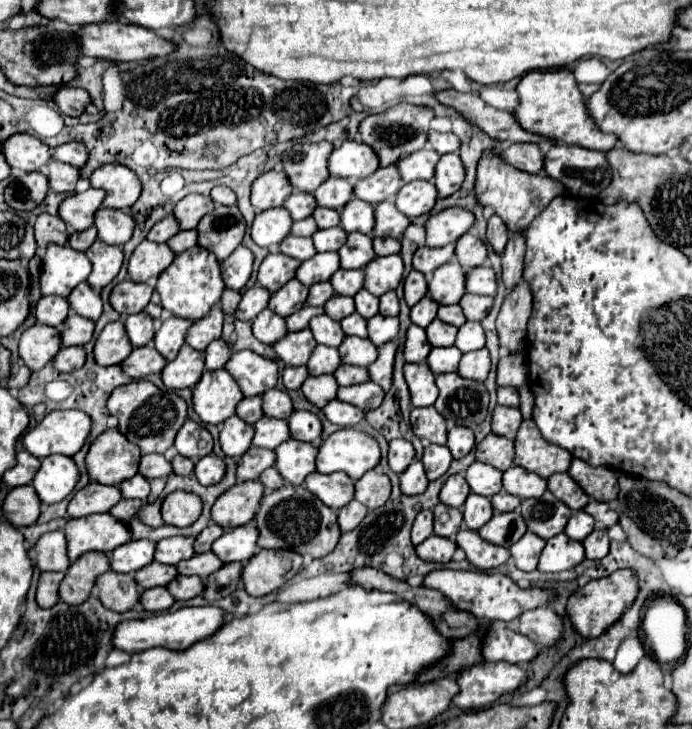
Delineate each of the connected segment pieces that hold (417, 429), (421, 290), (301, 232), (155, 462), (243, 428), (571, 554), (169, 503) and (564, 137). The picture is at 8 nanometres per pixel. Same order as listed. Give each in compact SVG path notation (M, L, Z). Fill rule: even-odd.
M434 406L412 410L412 430L418 438L428 438L434 444L446 444L448 440L446 420Z
M412 270L408 274L408 278L404 280L404 298L408 302L408 306L414 306L418 304L428 292L428 282L426 282L426 276L422 272L416 272Z
M304 218L304 220L298 220L292 224L292 234L294 236L312 236L314 232L318 230L318 226L314 224L314 218Z
M148 454L148 456L142 456L142 460L140 460L140 474L146 476L148 480L166 478L172 474L172 468L170 468L170 462L166 460L166 456Z
M232 416L222 424L220 446L226 456L240 458L242 454L246 454L248 448L252 446L252 438L254 438L254 426L246 424L238 416Z
M562 532L546 542L546 548L540 554L538 570L542 570L542 572L570 570L570 568L578 566L584 558L586 556L584 556L582 542L576 542Z
M172 492L162 504L162 518L172 526L190 526L202 514L202 500L190 492Z
M560 68L560 70L534 70L528 72L520 84L520 106L514 110L514 116L522 124L522 128L546 136L550 140L558 140L560 144L578 144L590 150L608 152L616 146L618 138L612 134L604 134L592 120L586 108L586 100L578 90L578 82L574 80L574 72Z

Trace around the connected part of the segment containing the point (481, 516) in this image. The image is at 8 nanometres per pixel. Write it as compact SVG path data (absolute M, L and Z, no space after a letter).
M468 494L464 502L464 522L472 530L480 530L492 518L492 504L486 496Z

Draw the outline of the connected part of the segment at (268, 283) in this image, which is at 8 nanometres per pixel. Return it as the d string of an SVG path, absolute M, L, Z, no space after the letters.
M268 254L258 270L258 282L270 290L276 292L278 288L282 288L288 280L294 278L294 272L298 270L302 262L294 260L286 254Z

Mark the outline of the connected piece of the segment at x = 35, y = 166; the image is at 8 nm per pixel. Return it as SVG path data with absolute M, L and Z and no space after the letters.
M14 134L14 136L10 136L4 142L2 152L6 156L6 162L12 168L24 170L24 172L40 170L52 158L50 148L32 134Z

